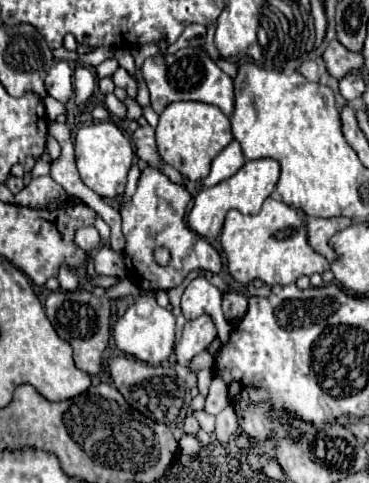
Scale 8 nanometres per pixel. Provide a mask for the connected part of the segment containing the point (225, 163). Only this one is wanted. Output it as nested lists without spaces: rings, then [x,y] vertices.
[[[231,141],[211,163],[211,171],[207,177],[201,179],[203,187],[213,187],[223,179],[229,179],[231,175],[235,175],[241,165],[245,163],[245,157],[241,153],[241,147],[237,141]]]

